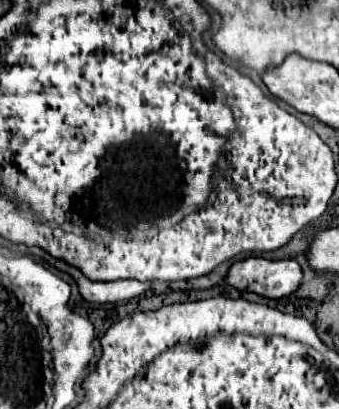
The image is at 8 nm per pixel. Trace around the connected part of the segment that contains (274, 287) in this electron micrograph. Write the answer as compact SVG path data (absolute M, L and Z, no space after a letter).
M247 258L227 270L225 282L237 290L255 292L265 298L283 298L301 284L301 268L295 260Z

